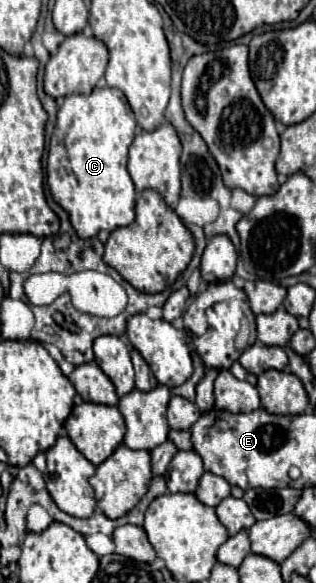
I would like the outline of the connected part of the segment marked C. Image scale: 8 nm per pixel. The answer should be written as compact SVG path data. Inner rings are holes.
M95 89L91 95L69 95L57 111L57 123L49 141L47 183L55 203L59 203L71 219L75 233L81 239L91 239L99 231L111 233L117 227L127 227L135 219L135 187L127 173L127 151L135 137L135 115L119 89ZM57 157L67 157L63 175L57 173Z

